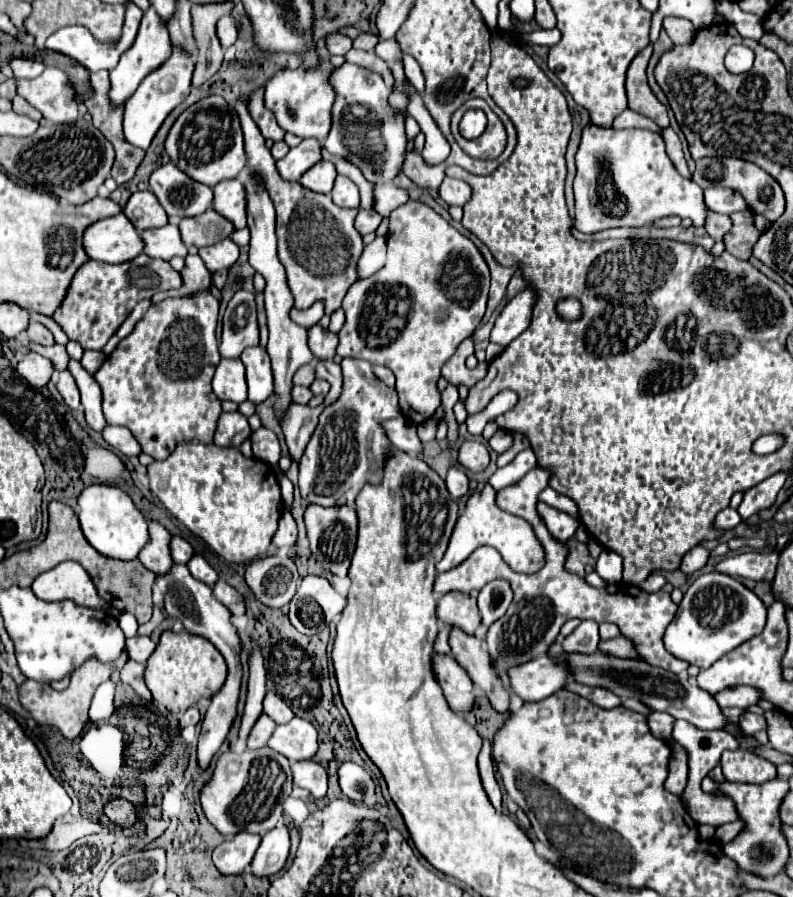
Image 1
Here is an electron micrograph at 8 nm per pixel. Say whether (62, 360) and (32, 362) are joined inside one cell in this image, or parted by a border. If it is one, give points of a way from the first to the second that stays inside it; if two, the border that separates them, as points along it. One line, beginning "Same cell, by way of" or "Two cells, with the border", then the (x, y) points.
Two cells, with the border (30, 350), (39, 353), (39, 355), (51, 361), (56, 374)

